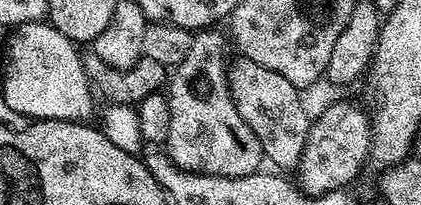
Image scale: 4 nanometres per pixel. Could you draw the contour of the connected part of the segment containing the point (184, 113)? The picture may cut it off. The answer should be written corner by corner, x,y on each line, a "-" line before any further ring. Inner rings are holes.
210,27
194,32
186,57
175,65
168,78
171,131
164,148
169,158
188,173
242,177
262,168
263,154
259,139
243,121
232,101
228,85
231,41
224,32
221,34
216,33
217,31

